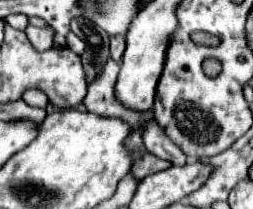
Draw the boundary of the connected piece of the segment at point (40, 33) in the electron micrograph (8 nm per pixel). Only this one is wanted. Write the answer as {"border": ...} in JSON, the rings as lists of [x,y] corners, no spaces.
{"border":[[[27,26],[27,36],[31,40],[31,44],[37,48],[37,50],[47,50],[53,46],[53,40],[55,40],[55,32],[53,32],[53,26],[45,26],[45,28],[35,28],[35,26]]]}

